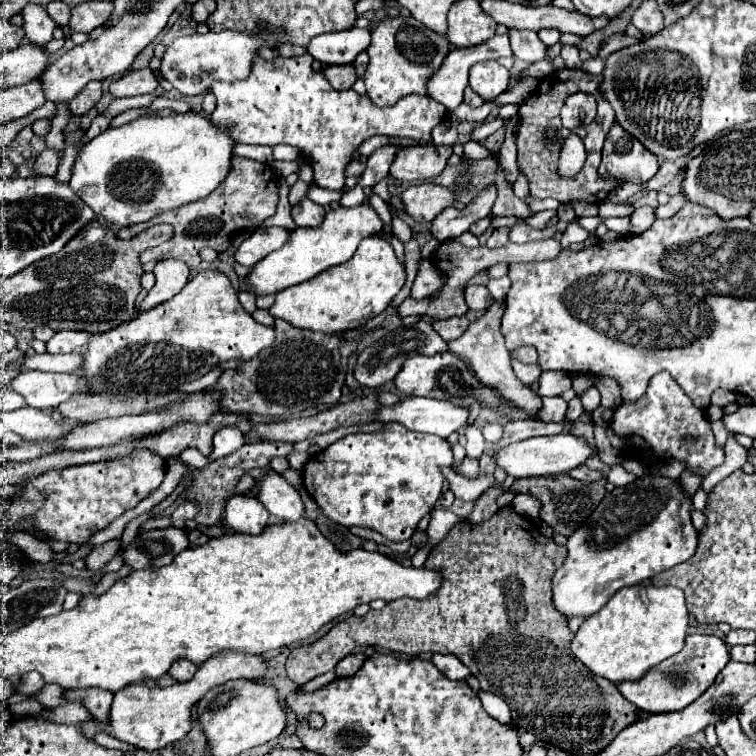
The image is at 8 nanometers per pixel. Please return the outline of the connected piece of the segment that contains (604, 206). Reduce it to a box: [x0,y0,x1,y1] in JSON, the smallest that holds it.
[598,199,634,218]

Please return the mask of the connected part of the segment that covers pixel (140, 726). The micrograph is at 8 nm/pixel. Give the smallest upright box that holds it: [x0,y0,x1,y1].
[82,652,266,752]

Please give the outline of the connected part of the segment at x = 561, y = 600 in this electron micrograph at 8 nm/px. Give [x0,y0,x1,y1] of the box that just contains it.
[552,476,698,618]

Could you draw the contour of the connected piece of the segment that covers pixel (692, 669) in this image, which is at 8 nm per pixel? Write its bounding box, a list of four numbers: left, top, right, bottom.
[618,634,730,714]

